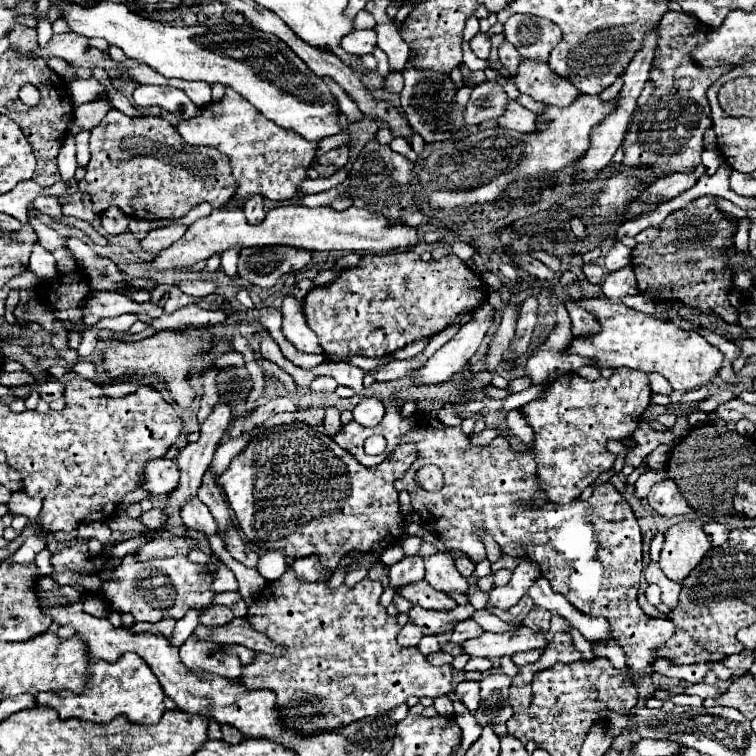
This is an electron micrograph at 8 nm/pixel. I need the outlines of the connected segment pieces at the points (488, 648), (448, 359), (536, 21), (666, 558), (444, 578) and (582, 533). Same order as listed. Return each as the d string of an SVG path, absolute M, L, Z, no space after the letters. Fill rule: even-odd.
M519 626L515 630L493 634L483 632L477 638L471 638L463 644L463 652L469 656L513 656L515 652L525 650L543 650L547 648L547 640L541 632L533 632L527 626Z
M483 304L473 312L473 320L463 324L453 340L449 340L443 348L439 348L425 366L413 370L411 382L415 384L443 384L453 378L453 374L461 372L469 358L477 352L483 342L489 326L493 322L495 310L491 304Z
M527 14L511 16L505 22L503 32L507 42L511 42L517 52L529 60L547 60L555 44L561 40L561 30L557 24Z
M683 518L665 532L659 566L673 582L683 582L709 552L711 544L699 518Z
M439 550L433 556L423 556L425 562L425 580L447 594L467 594L469 592L469 578L461 576L459 570L455 568L453 558Z
M389 406L375 428L351 422L343 426L333 440L343 440L343 448L363 466L373 466L373 462L391 454L401 442L415 444L417 460L411 464L407 476L395 482L395 488L409 492L411 506L419 512L423 528L435 534L447 550L463 552L473 562L485 558L481 532L493 536L503 554L537 562L551 588L563 594L579 612L605 616L609 620L611 636L625 648L627 666L633 672L651 666L655 648L663 648L675 634L675 626L671 626L667 618L651 618L637 604L643 572L641 532L631 506L613 484L605 482L595 488L587 502L551 504L537 484L534 447L517 454L501 435L489 446L473 446L461 428L449 428L435 416L417 414L401 418L397 406ZM371 434L381 434L387 440L381 456L367 456L363 452L363 442ZM421 464L435 464L443 470L445 486L439 492L423 492L423 488L415 484L413 478ZM523 502L535 502L535 506L525 506Z

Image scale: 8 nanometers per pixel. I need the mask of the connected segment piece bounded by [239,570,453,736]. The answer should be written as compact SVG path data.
M287 570L281 580L273 582L273 584L267 584L267 588L259 594L259 598L255 600L255 604L249 608L249 614L247 614L247 620L251 622L251 626L255 626L259 632L263 632L269 640L275 640L275 644L279 644L285 652L283 656L267 656L263 652L255 652L255 658L253 662L245 664L243 666L243 676L239 678L239 682L247 688L247 690L261 690L261 688L267 688L271 692L275 692L277 696L277 710L281 714L281 722L285 728L301 734L301 736L317 736L317 734L323 734L323 732L331 732L331 730L337 730L337 728L343 728L347 724L353 724L365 716L387 716L395 706L403 704L409 696L429 696L429 698L437 698L437 696L447 696L453 686L451 686L451 666L449 664L443 664L443 666L431 666L427 662L427 658L419 652L419 648L403 648L397 644L397 634L401 630L401 626L397 626L395 618L387 614L387 610L383 606L379 606L379 596L383 592L383 584L381 582L373 582L373 580L361 580L357 582L353 588L347 588L347 586L339 586L337 590L329 590L327 588L327 582L321 580L321 582L301 582L295 578L293 570Z

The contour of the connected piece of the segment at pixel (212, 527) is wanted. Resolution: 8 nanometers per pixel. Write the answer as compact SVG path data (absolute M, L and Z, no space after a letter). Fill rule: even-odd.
M199 498L189 500L189 502L181 508L181 516L183 516L183 522L187 524L187 528L201 530L205 536L217 534L217 524L215 524L211 512L207 510L207 506L205 506Z

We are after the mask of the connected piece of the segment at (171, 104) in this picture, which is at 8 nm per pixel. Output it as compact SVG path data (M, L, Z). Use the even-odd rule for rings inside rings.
M137 86L135 88L135 104L137 106L161 106L167 112L173 112L175 116L195 116L199 108L189 100L189 96L171 86Z

